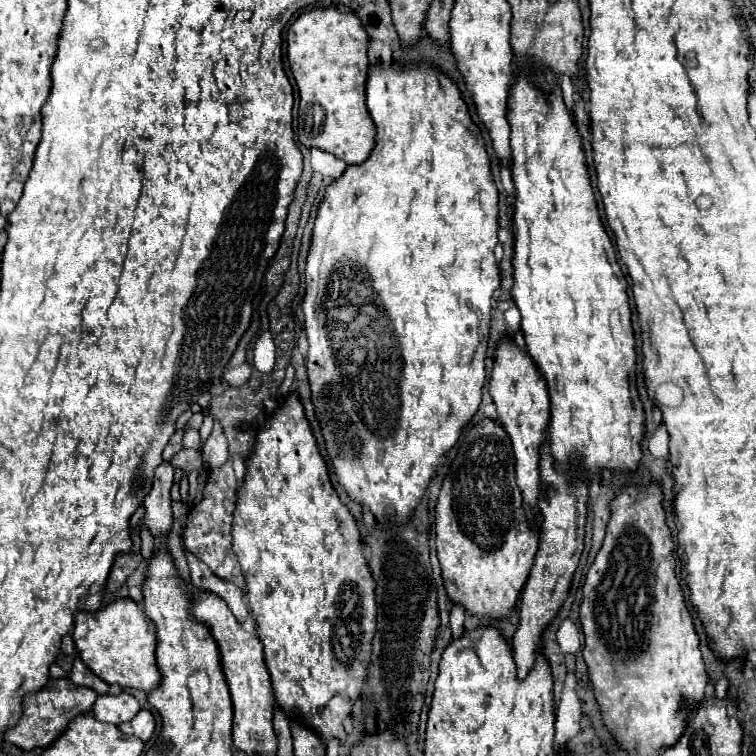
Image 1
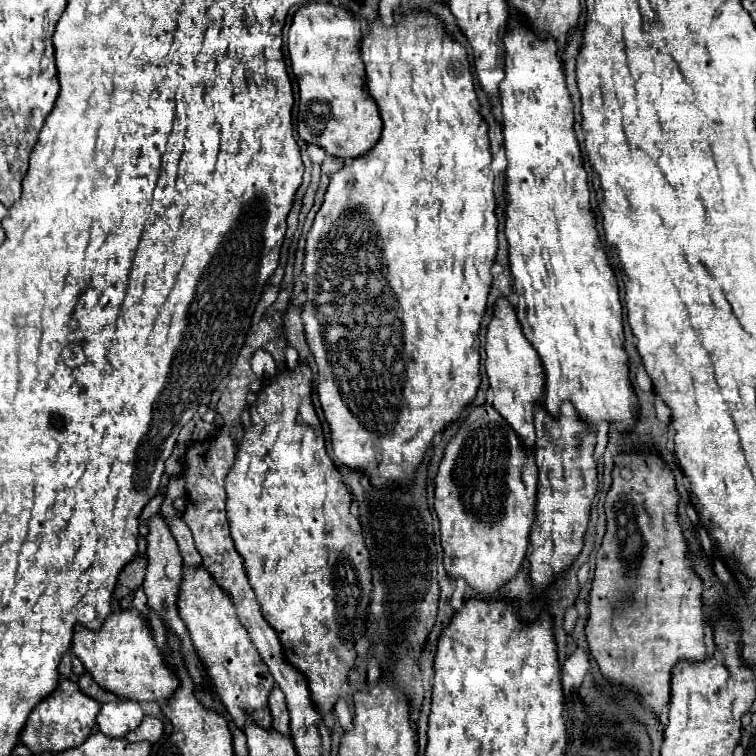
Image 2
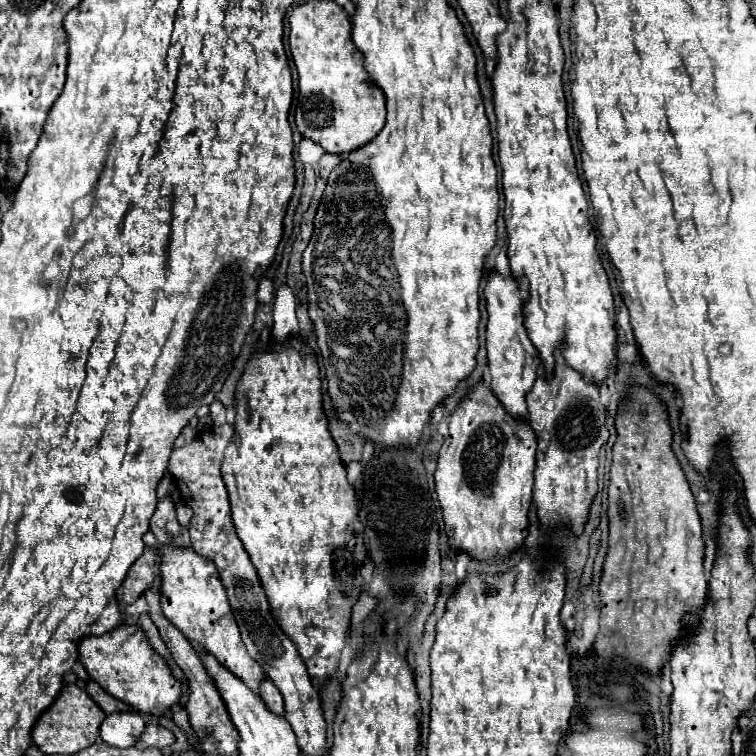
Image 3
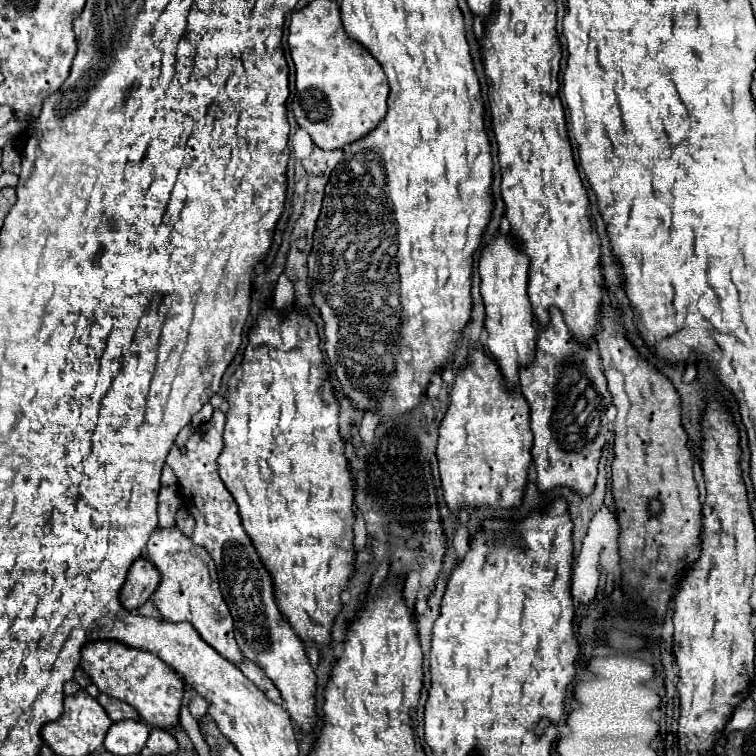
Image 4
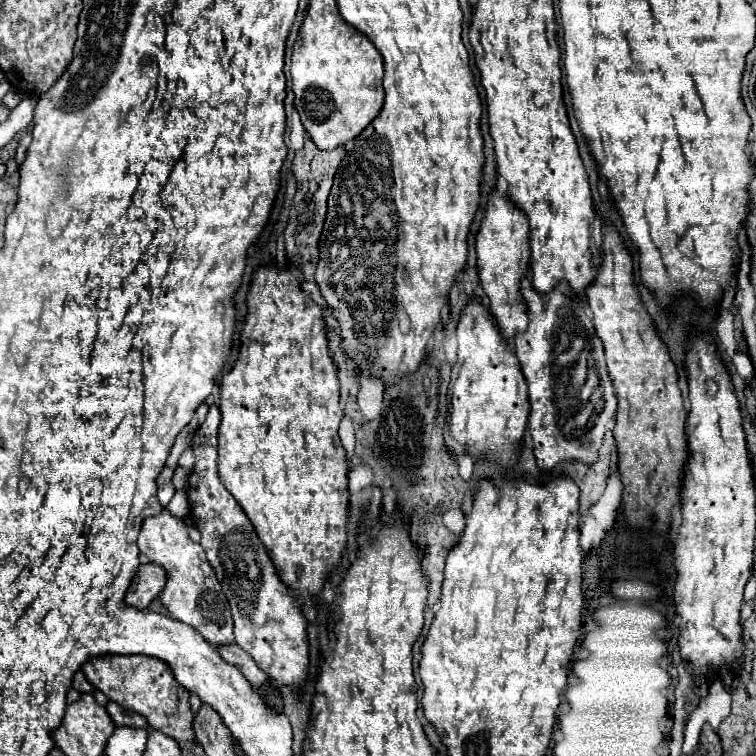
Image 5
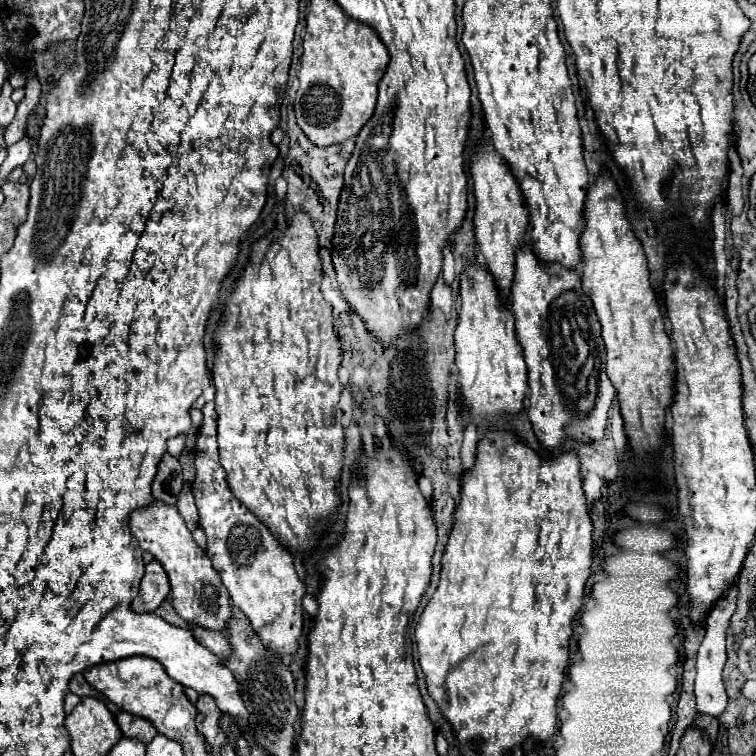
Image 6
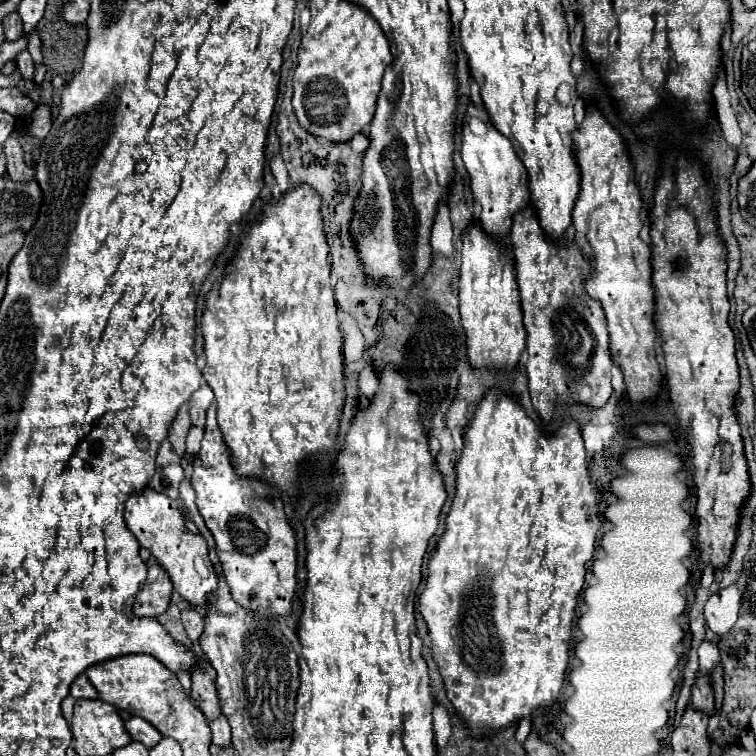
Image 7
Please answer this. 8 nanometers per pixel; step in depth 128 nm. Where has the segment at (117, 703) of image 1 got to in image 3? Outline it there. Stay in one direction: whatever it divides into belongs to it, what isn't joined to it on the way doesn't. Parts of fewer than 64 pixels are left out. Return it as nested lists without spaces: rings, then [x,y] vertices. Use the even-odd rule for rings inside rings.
[[[112,712],[100,724],[100,738],[114,748],[130,748],[144,728],[146,722],[138,712]]]

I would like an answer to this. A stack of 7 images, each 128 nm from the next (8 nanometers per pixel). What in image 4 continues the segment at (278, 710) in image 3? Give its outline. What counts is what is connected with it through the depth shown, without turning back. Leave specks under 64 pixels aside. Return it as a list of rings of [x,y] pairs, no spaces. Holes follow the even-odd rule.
[[[244,660],[244,662],[240,664],[240,670],[244,672],[244,676],[248,676],[248,678],[266,694],[268,700],[272,700],[272,702],[276,702],[276,704],[282,704],[282,696],[280,696],[278,688],[272,684],[272,680],[270,680],[256,664]]]

